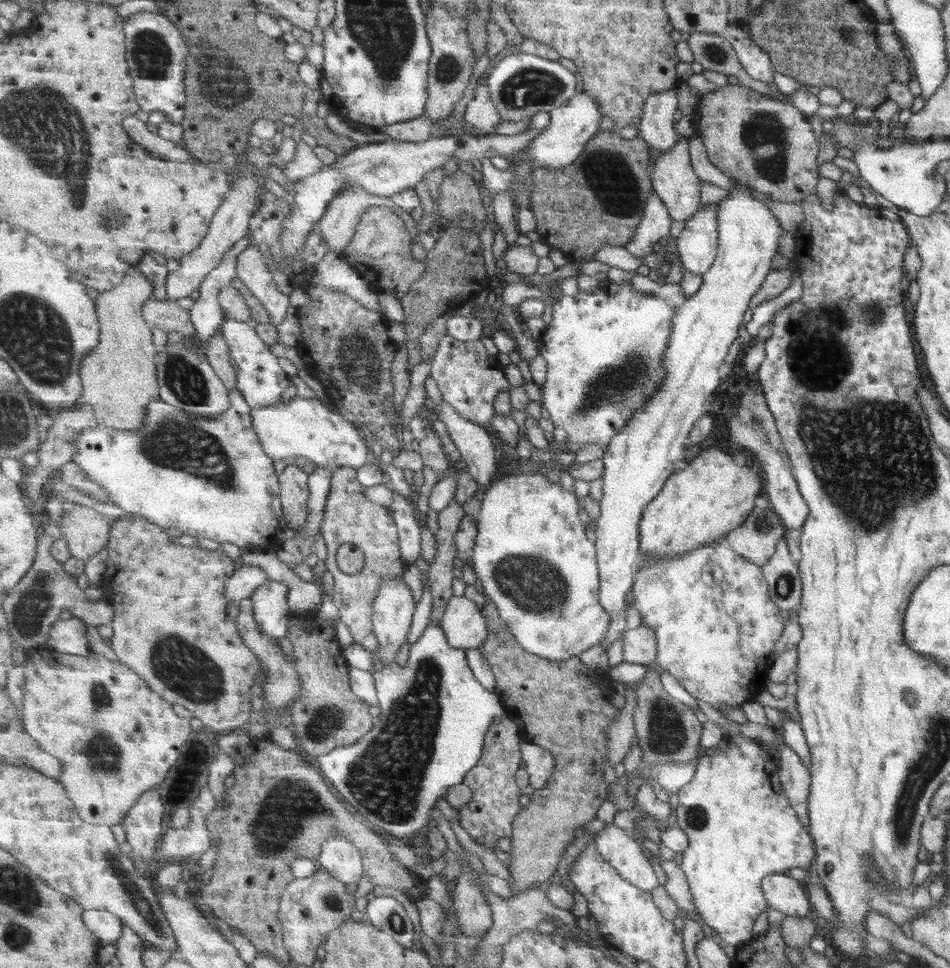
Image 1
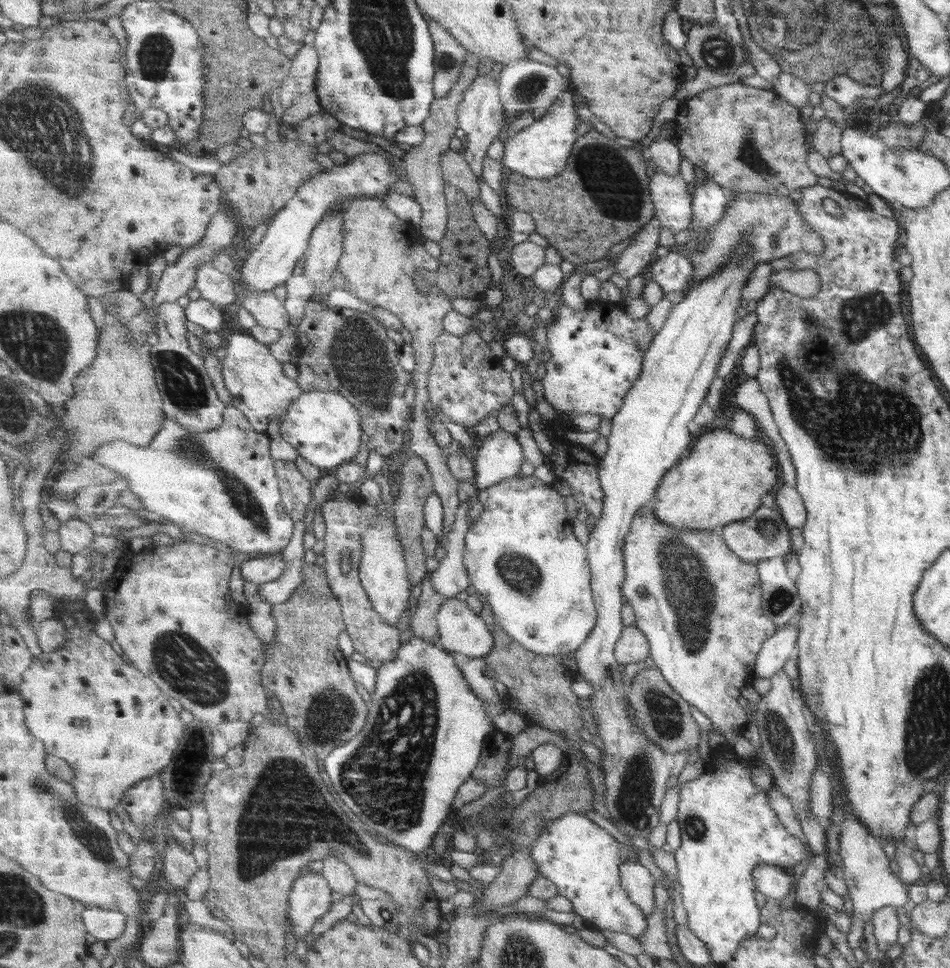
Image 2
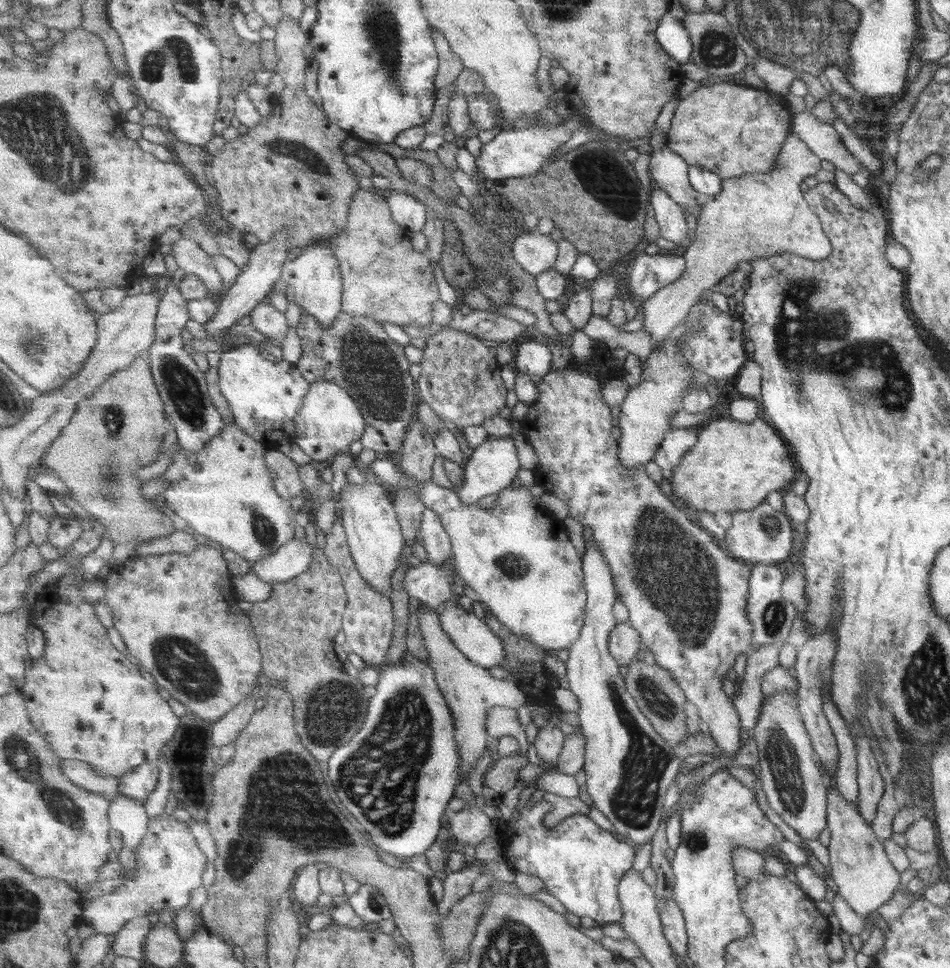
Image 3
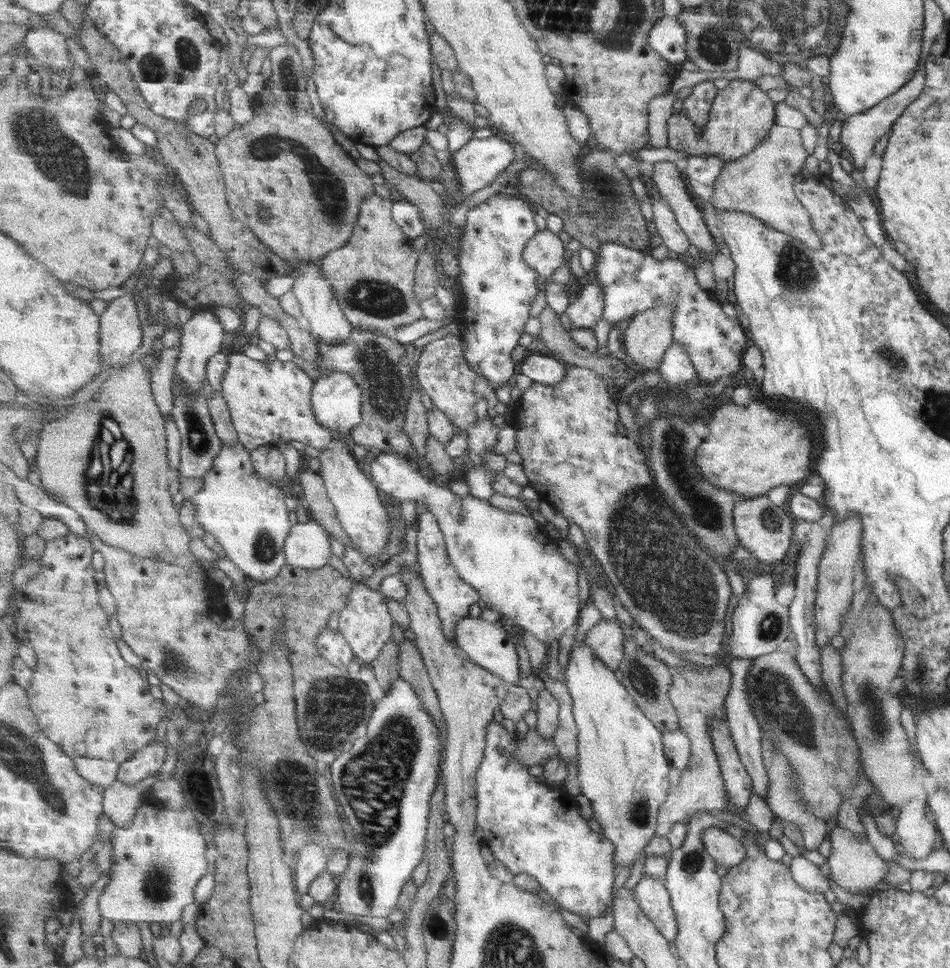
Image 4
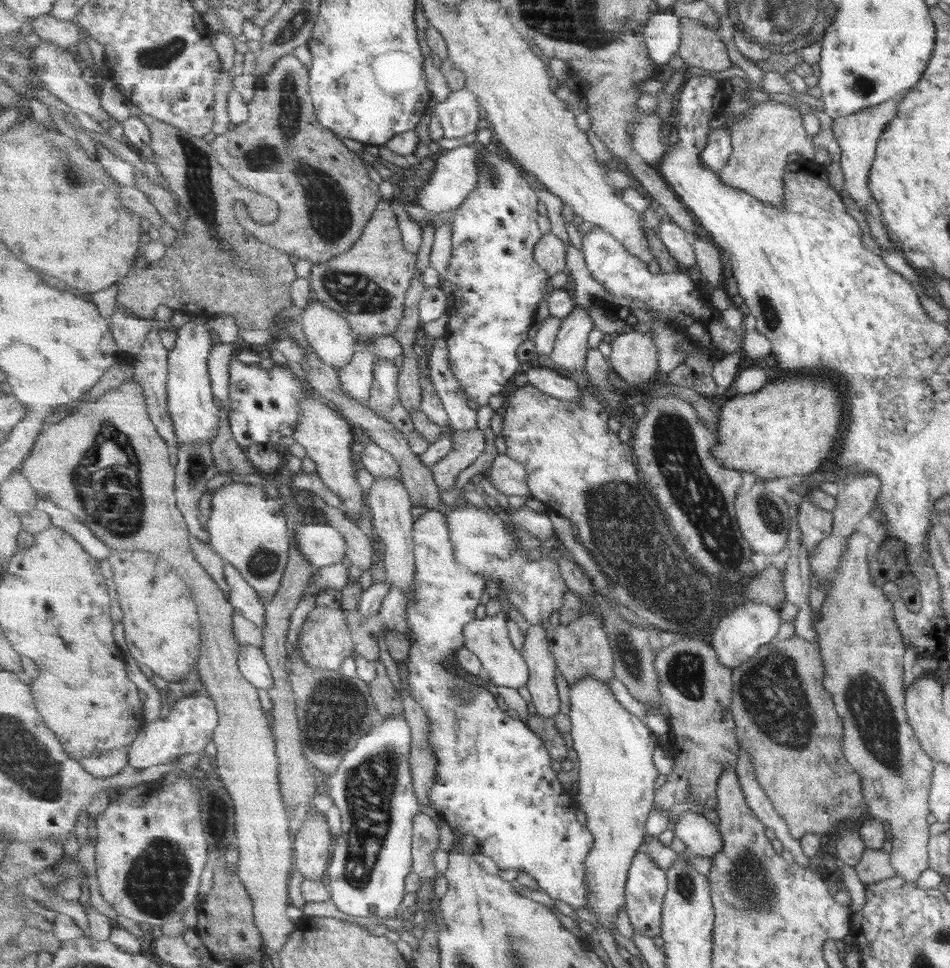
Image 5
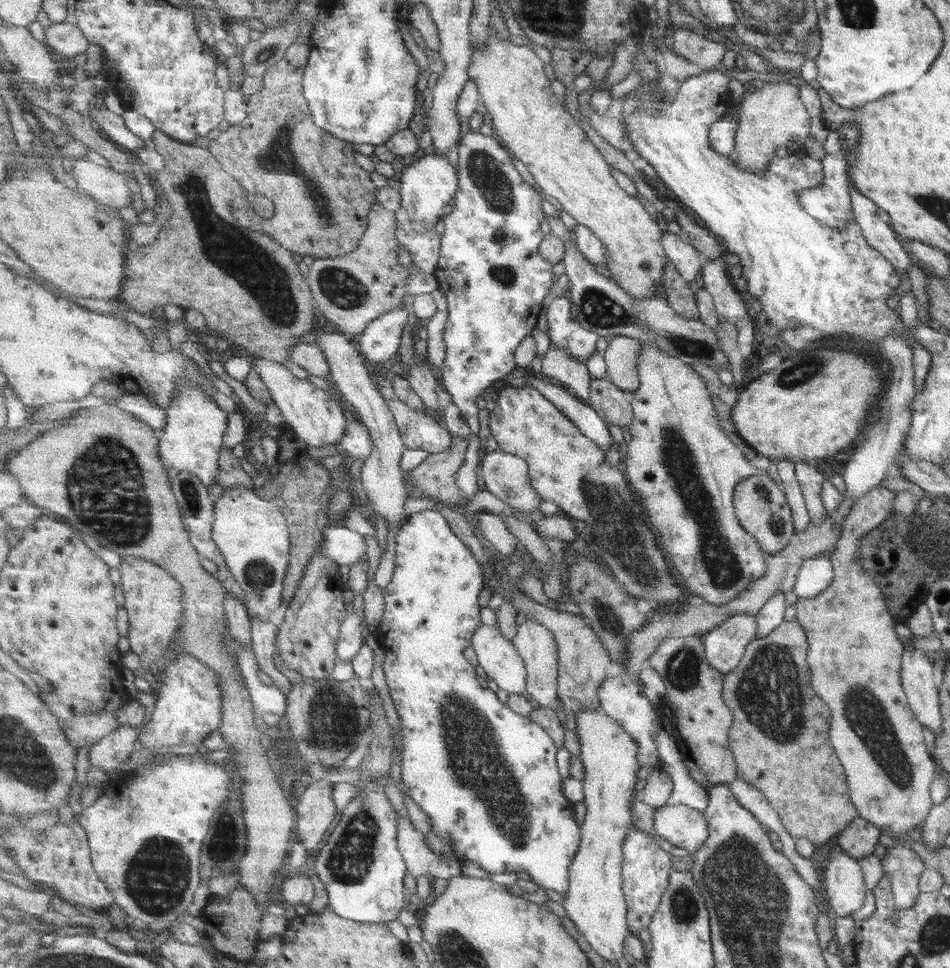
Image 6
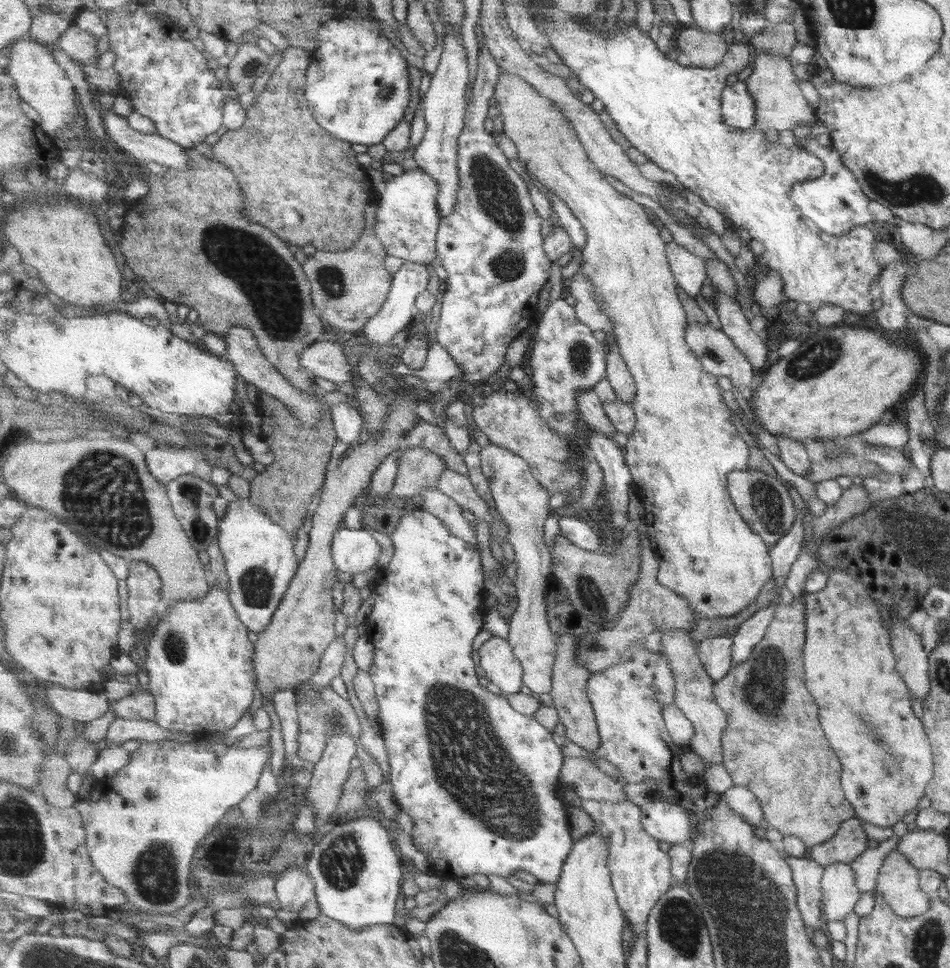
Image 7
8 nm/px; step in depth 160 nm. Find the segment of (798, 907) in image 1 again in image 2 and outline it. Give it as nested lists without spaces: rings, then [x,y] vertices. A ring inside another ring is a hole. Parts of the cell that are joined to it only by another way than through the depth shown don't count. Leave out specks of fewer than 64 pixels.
[[[758,864],[752,870],[755,888],[766,898],[779,902],[794,888],[795,877],[788,870],[769,864]]]

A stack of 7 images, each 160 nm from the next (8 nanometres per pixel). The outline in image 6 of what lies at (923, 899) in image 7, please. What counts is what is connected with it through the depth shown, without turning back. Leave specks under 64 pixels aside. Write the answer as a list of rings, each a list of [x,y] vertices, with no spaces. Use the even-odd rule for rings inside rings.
[[[880,485],[873,487],[853,502],[842,521],[840,535],[830,553],[834,574],[832,581],[817,596],[798,598],[794,606],[795,620],[801,625],[806,636],[805,662],[810,672],[811,690],[825,706],[829,706],[828,710],[831,710],[829,744],[841,763],[847,796],[859,817],[868,820],[878,829],[889,828],[895,834],[894,843],[885,848],[880,863],[884,875],[890,882],[894,908],[904,909],[917,902],[920,891],[918,878],[925,868],[922,860],[908,847],[906,839],[910,839],[908,834],[918,826],[917,824],[922,824],[932,806],[928,786],[934,778],[934,760],[925,747],[922,727],[915,721],[902,692],[899,674],[901,654],[905,647],[893,631],[895,622],[886,609],[881,591],[856,561],[860,538],[888,516],[895,494],[896,487]]]

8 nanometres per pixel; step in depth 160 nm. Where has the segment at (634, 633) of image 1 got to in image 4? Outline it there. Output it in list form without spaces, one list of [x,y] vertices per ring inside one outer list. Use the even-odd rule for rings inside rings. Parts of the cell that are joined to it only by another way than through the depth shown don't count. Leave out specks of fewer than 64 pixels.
[[[604,618],[584,640],[603,664],[620,675],[620,665],[626,654],[626,629],[619,622]]]

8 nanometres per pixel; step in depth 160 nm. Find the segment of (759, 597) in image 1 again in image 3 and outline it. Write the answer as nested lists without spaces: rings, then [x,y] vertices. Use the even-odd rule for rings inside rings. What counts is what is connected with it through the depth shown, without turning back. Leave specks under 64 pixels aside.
[[[570,365],[565,369],[557,369],[546,374],[538,383],[539,396],[538,399],[528,407],[526,417],[518,422],[522,438],[529,442],[537,453],[539,465],[533,470],[538,476],[537,483],[540,483],[547,492],[554,494],[563,500],[569,507],[570,516],[580,522],[583,526],[589,526],[593,532],[593,541],[600,546],[600,549],[606,556],[606,561],[610,564],[611,572],[614,574],[615,588],[619,598],[630,609],[629,623],[633,625],[642,636],[644,648],[655,656],[656,664],[663,669],[667,669],[675,681],[679,683],[679,687],[684,691],[686,699],[698,709],[698,714],[704,723],[704,727],[719,745],[720,752],[718,754],[731,758],[739,748],[739,716],[731,704],[731,698],[725,698],[723,690],[721,690],[721,678],[725,676],[725,672],[733,666],[735,658],[741,653],[749,654],[752,642],[752,624],[746,616],[746,607],[749,591],[750,569],[747,565],[739,564],[736,557],[729,556],[725,552],[719,550],[718,541],[709,531],[706,531],[692,517],[690,511],[686,508],[681,510],[681,506],[677,508],[661,490],[659,486],[647,476],[645,465],[637,465],[633,469],[627,469],[625,463],[619,458],[619,441],[613,438],[613,416],[611,416],[610,406],[606,403],[603,396],[603,385],[605,378],[600,378],[596,372],[588,372],[588,370],[579,370],[576,365]]]

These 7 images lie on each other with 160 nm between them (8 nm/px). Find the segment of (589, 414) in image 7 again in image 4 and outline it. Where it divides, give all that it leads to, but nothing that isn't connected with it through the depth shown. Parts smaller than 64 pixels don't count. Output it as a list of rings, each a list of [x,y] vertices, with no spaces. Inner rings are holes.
[[[593,281],[585,286],[580,295],[567,307],[566,316],[571,322],[571,330],[593,330],[597,322],[601,322],[603,311],[605,310],[604,286],[597,281]]]

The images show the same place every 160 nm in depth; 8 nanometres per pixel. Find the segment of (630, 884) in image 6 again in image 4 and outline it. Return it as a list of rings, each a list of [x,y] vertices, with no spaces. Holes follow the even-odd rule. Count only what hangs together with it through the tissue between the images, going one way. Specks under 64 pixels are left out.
[[[645,874],[634,889],[638,903],[658,926],[659,932],[662,932],[667,940],[675,943],[679,934],[679,923],[666,885],[660,881],[659,877]]]

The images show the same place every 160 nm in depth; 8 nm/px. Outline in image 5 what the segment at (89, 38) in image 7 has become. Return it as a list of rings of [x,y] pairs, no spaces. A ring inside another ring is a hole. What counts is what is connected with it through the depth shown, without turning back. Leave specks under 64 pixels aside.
[[[53,14],[27,18],[27,21],[41,40],[54,42],[66,49],[79,44],[81,40],[79,24],[77,25],[76,21],[64,21]]]

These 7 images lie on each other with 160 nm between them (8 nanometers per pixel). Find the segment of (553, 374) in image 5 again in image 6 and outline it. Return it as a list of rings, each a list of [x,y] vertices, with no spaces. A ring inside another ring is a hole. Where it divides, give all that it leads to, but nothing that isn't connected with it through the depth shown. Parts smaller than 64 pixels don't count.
[[[527,375],[527,384],[539,389],[547,400],[556,404],[591,440],[594,440],[606,453],[613,444],[613,436],[607,430],[604,418],[575,393],[571,394],[562,385],[556,386],[534,376]]]

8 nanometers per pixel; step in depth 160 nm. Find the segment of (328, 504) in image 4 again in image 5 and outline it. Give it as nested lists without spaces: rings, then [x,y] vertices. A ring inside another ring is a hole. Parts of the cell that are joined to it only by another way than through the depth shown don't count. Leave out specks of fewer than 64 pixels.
[[[324,505],[322,513],[326,524],[335,527],[345,537],[347,545],[346,556],[353,566],[363,571],[369,570],[374,564],[375,551],[372,539],[357,526],[346,514],[336,506]]]

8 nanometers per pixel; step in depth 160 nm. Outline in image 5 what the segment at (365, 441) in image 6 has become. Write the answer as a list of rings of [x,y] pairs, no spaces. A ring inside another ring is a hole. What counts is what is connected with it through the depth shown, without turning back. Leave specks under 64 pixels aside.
[[[373,440],[364,445],[360,461],[374,478],[399,478],[403,481],[401,468],[395,462],[395,457]]]

